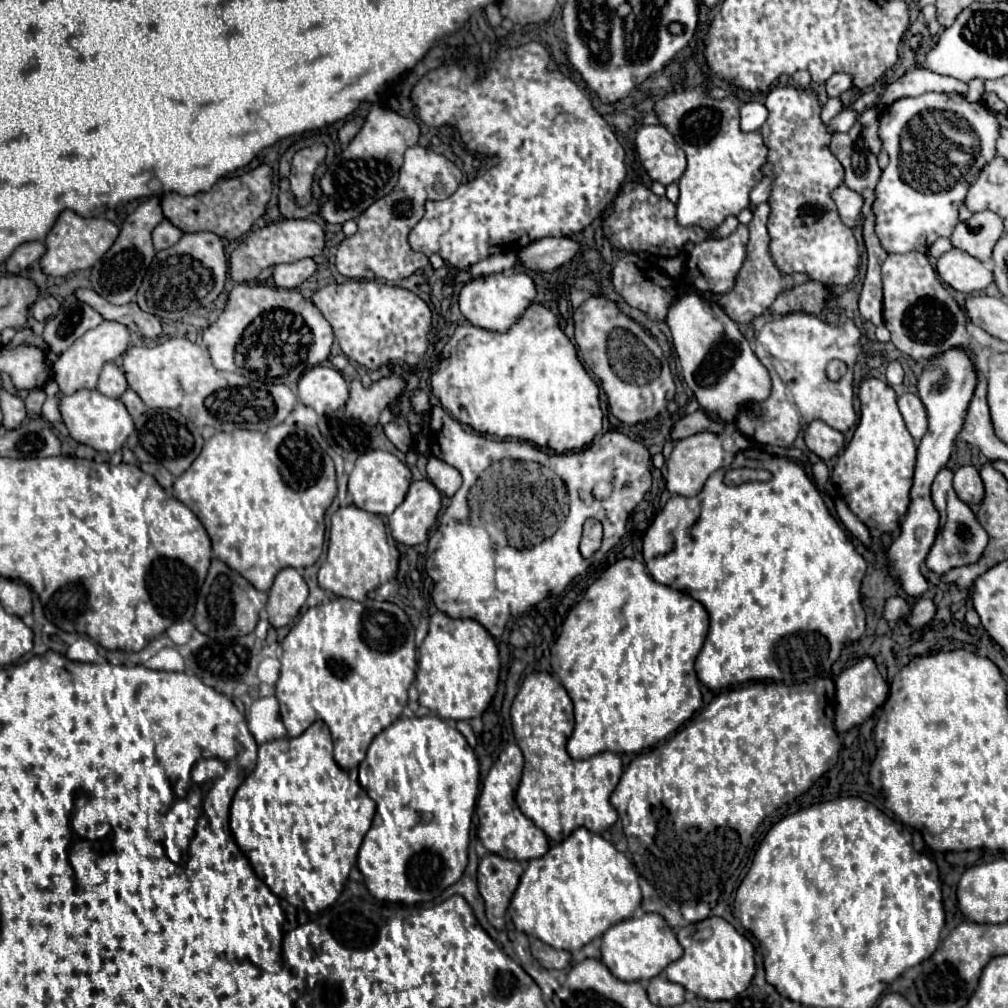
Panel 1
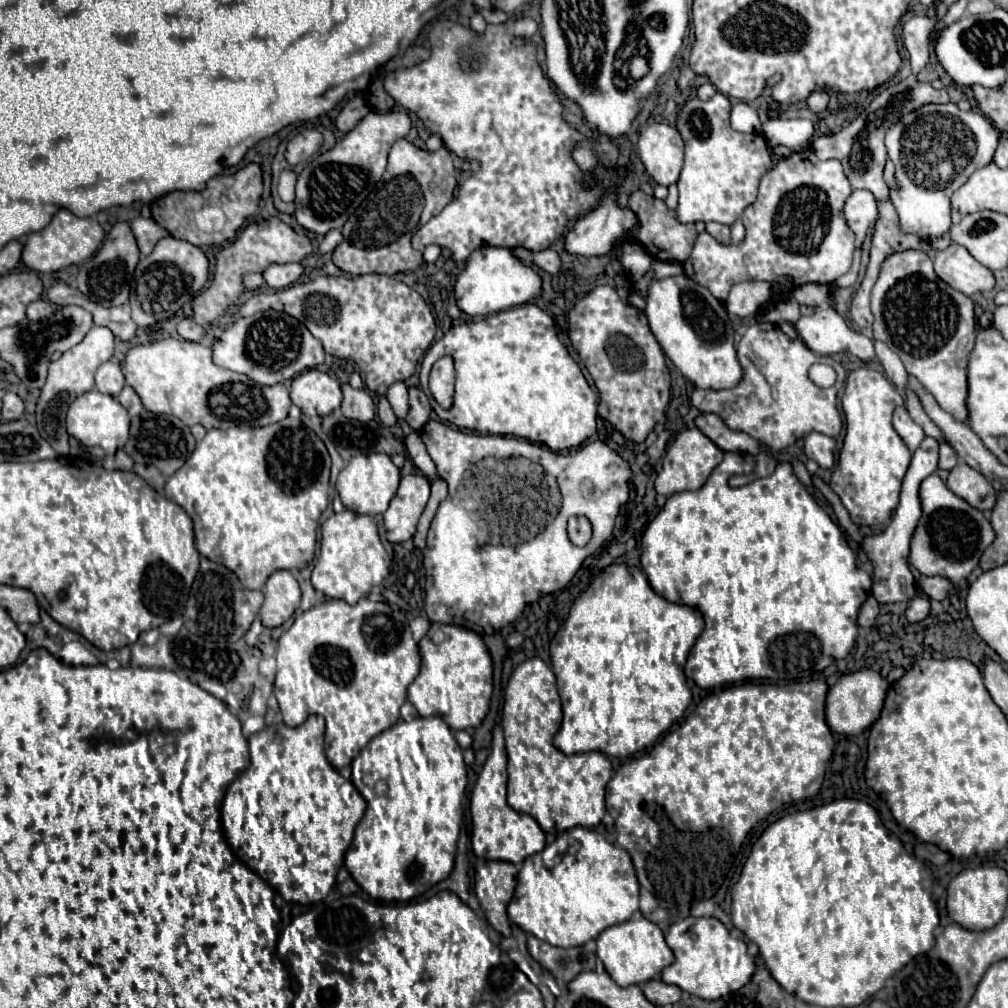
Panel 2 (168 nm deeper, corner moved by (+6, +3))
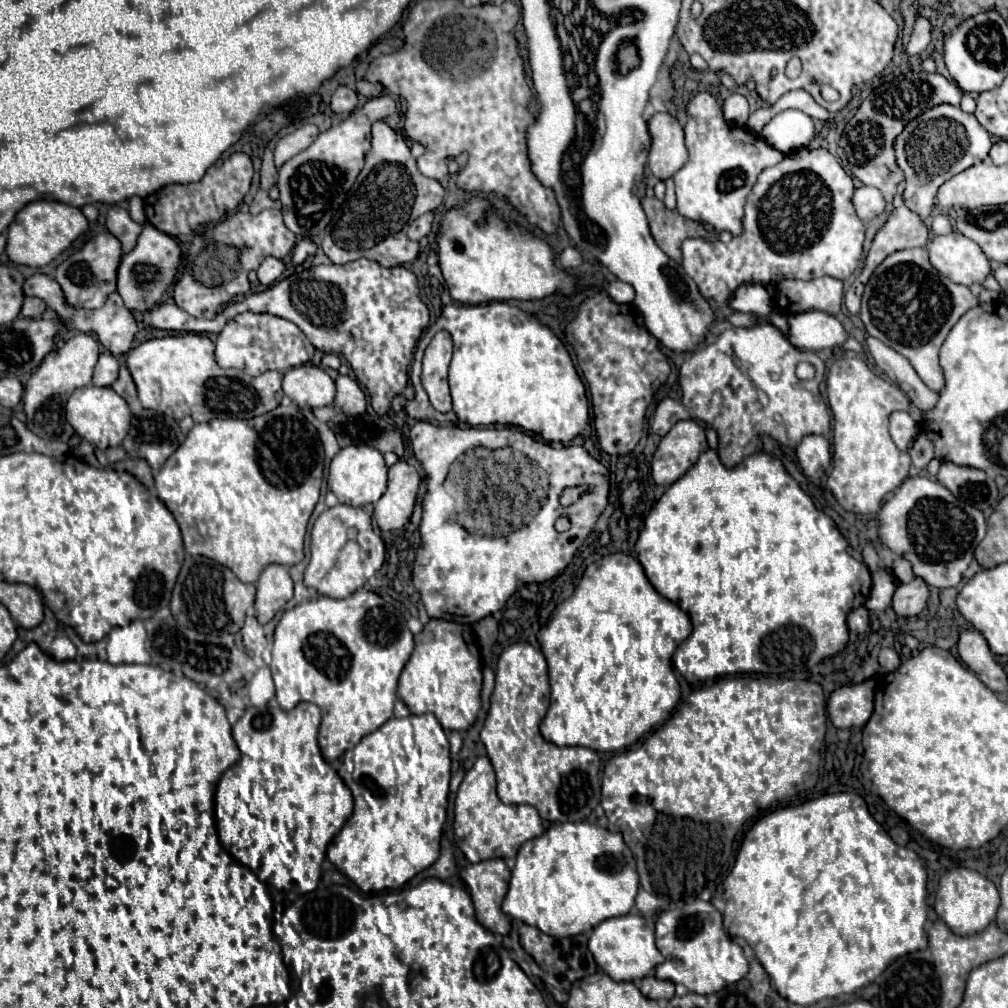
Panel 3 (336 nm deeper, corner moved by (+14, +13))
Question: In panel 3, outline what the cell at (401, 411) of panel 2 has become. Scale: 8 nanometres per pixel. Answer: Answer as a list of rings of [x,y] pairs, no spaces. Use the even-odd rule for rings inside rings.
[[[507,302],[467,308],[445,306],[439,320],[418,341],[412,363],[417,372],[422,372],[424,352],[439,330],[447,330],[453,338],[453,360],[449,368],[453,410],[449,414],[439,414],[420,385],[413,400],[399,395],[393,398],[391,406],[395,412],[403,410],[409,418],[435,420],[436,423],[467,422],[469,426],[513,424],[541,434],[549,442],[563,444],[569,444],[585,430],[589,422],[585,386],[563,342],[535,316],[509,306]]]

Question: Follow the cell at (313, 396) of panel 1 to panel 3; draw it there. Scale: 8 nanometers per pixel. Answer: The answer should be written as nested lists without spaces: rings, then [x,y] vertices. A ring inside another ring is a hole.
[[[303,364],[291,368],[283,376],[283,392],[299,406],[299,408],[317,408],[327,406],[335,398],[335,382],[323,368],[313,364]]]

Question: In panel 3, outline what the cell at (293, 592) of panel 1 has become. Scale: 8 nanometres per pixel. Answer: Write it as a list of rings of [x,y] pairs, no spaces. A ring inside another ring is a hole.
[[[269,564],[257,580],[257,620],[267,624],[293,598],[293,580],[285,566]]]

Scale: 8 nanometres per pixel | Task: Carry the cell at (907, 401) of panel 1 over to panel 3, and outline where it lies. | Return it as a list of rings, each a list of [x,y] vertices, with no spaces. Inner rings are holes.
[[[897,410],[889,416],[889,432],[891,432],[891,438],[897,444],[897,448],[907,450],[909,444],[913,442],[913,438],[919,434],[919,426],[911,418],[909,412]]]

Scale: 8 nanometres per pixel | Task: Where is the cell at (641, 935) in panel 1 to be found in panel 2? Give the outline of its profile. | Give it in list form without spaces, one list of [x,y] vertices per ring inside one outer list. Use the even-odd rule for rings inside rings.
[[[633,918],[615,926],[609,926],[603,930],[597,938],[597,956],[603,962],[607,974],[619,984],[619,986],[631,986],[631,984],[643,984],[653,980],[661,974],[665,966],[673,962],[673,952],[665,944],[663,932],[657,924],[649,922],[647,918]]]

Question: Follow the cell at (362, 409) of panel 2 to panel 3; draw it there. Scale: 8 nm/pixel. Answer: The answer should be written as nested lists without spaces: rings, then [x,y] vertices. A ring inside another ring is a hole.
[[[339,376],[335,380],[335,384],[337,384],[335,406],[341,412],[349,414],[349,416],[363,414],[365,412],[365,406],[367,406],[367,398],[365,398],[363,390],[359,388],[359,384],[351,376]]]

